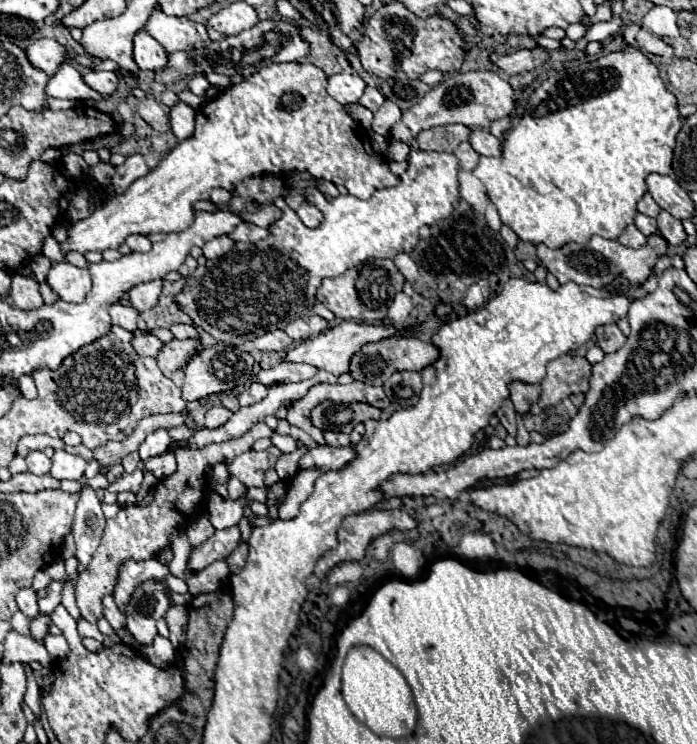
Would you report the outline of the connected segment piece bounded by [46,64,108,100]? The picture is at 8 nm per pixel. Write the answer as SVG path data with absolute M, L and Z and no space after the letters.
M62 64L58 72L50 78L46 86L46 94L54 98L68 98L68 100L104 100L108 96L92 90L84 80L82 74L72 68L70 64Z

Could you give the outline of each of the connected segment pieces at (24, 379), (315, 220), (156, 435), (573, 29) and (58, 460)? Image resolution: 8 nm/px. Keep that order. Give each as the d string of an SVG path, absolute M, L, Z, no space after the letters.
M28 374L20 376L20 390L22 390L22 394L24 394L26 398L34 398L34 396L36 396L36 386L34 386L32 376L28 376Z
M302 202L300 208L296 210L296 214L300 216L300 220L302 220L308 228L318 228L320 222L324 220L322 212L320 212L312 202Z
M156 430L152 432L150 436L146 436L146 440L140 444L140 458L146 460L146 458L152 458L152 456L160 456L168 450L170 446L170 436L166 430Z
M576 22L576 24L572 24L572 26L566 28L566 36L568 36L572 42L576 42L576 40L580 40L580 38L586 36L588 28L590 28L590 26L584 24L584 22Z
M56 450L56 454L52 456L52 470L50 470L50 474L56 480L64 480L64 478L78 480L78 478L84 476L86 466L88 466L88 462L84 458L68 454L64 450Z

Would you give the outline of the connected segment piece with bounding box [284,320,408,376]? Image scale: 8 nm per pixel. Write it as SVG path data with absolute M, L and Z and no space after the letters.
M340 322L332 328L328 328L326 332L318 334L316 338L308 338L304 342L300 342L298 346L294 346L292 350L288 350L286 354L286 362L306 362L312 364L316 368L322 368L326 372L332 372L334 376L340 376L344 372L348 372L348 362L350 358L368 342L378 342L382 338L390 338L394 334L406 336L406 328L396 328L392 324L356 324L356 322Z

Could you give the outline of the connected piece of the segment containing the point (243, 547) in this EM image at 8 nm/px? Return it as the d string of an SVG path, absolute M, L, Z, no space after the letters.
M242 542L226 560L230 566L230 574L236 574L236 570L240 570L240 566L244 566L246 558L248 558L248 542Z

